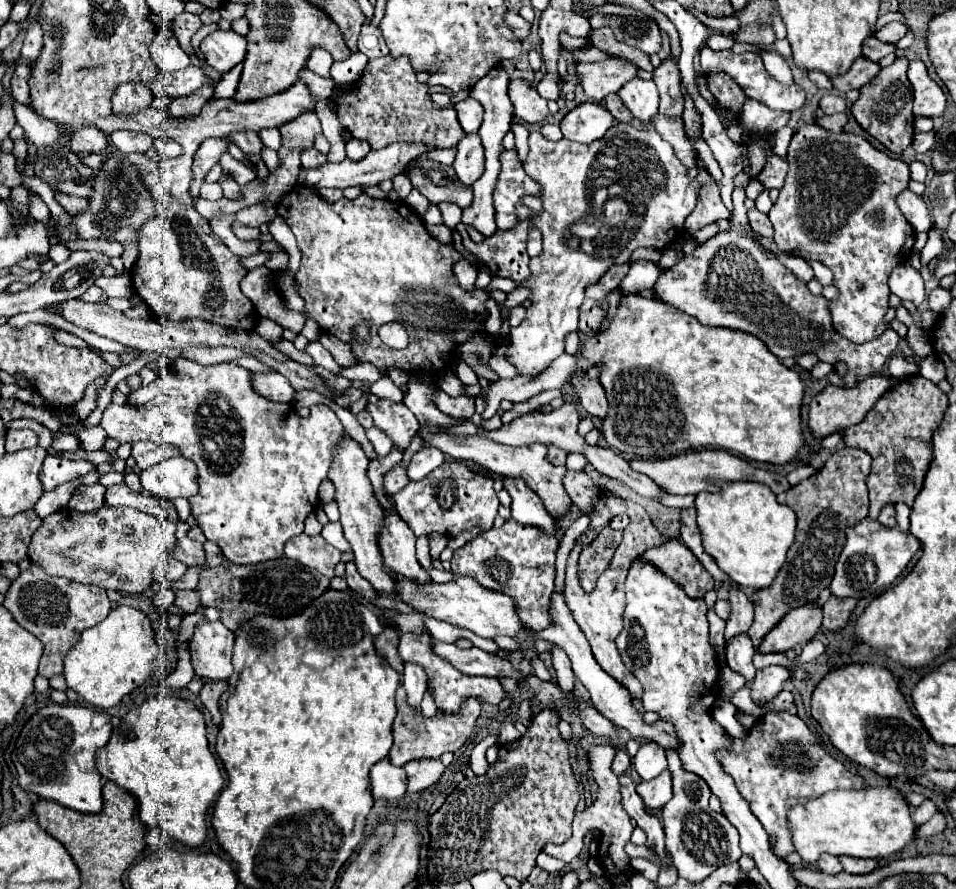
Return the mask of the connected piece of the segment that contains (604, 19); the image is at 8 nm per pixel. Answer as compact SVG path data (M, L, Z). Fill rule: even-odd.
M591 13L589 23L593 29L611 27L617 41L623 41L631 47L637 47L639 51L643 51L647 55L657 53L661 47L661 31L659 31L657 23L649 17Z

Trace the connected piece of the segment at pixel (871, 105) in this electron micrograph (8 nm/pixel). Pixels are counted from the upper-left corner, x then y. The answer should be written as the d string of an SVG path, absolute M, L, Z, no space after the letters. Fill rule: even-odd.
M897 57L893 65L883 67L871 83L859 89L861 97L851 107L851 113L855 115L859 125L893 153L903 153L905 147L913 141L913 91L911 81L907 79L907 67L907 57Z

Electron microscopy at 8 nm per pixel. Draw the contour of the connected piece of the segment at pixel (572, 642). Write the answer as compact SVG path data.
M555 591L555 593L553 593L549 611L551 611L551 619L553 619L551 627L547 627L545 631L541 632L528 631L528 640L535 641L537 639L545 639L545 641L551 641L551 643L557 643L559 647L563 647L565 653L567 653L569 659L571 659L575 677L587 687L587 691L589 691L589 695L591 695L591 703L593 703L609 721L613 721L613 723L619 725L619 727L625 727L633 737L651 739L651 741L655 741L655 743L659 743L663 749L665 749L665 747L675 747L675 749L677 749L677 735L675 735L673 727L671 727L669 723L665 723L665 721L657 721L655 725L645 725L645 723L641 721L639 711L637 711L637 709L633 707L633 703L631 703L629 691L627 691L623 685L619 685L613 677L609 677L609 675L599 667L599 663L595 661L595 657L593 657L593 653L591 653L591 647L589 647L589 643L587 643L587 639L585 639L585 635L581 633L579 625L575 623L573 615L571 615L571 611L569 611L569 607L567 607L567 601L565 601L563 591Z

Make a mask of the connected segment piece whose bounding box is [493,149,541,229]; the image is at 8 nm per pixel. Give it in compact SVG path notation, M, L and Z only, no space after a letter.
M515 149L505 151L501 155L501 175L493 193L495 199L495 221L499 229L511 229L517 225L517 215L515 215L515 203L525 197L541 197L539 195L539 185L525 173L523 163L519 161L519 155Z

